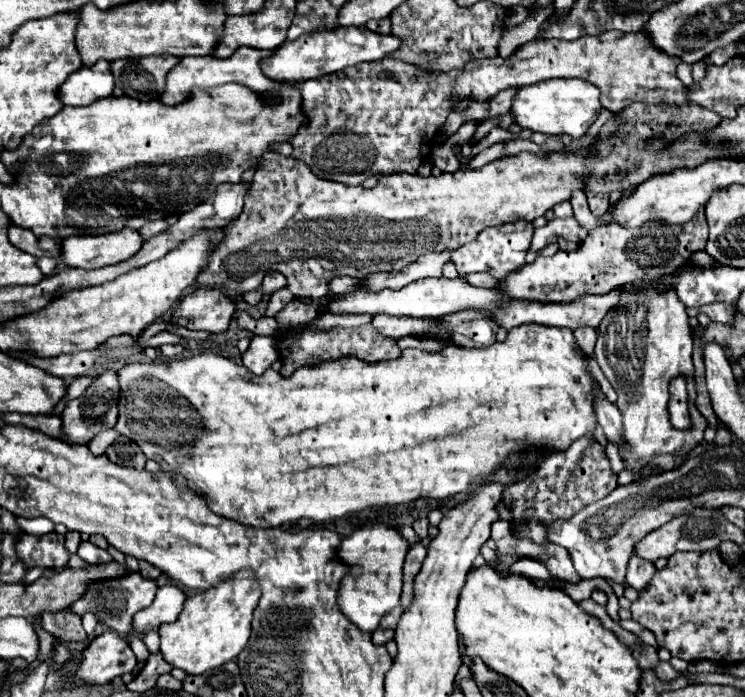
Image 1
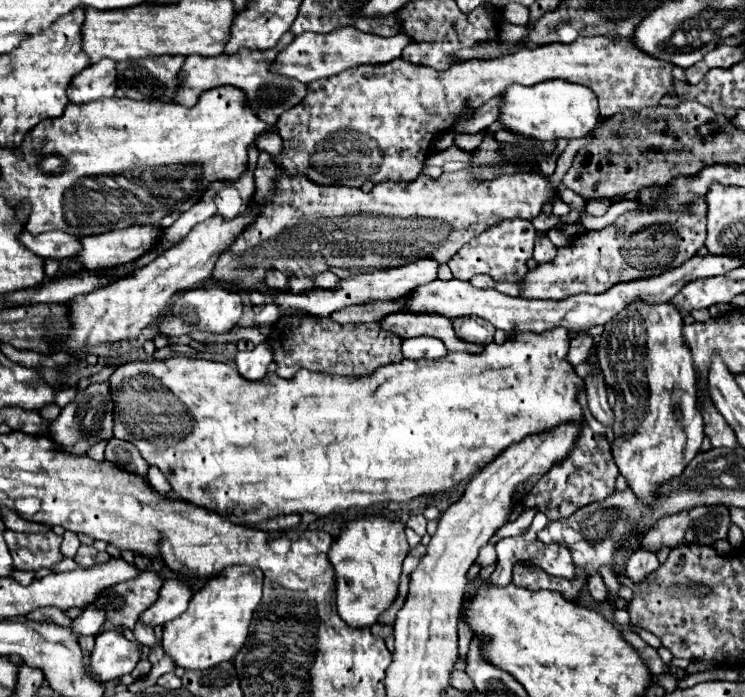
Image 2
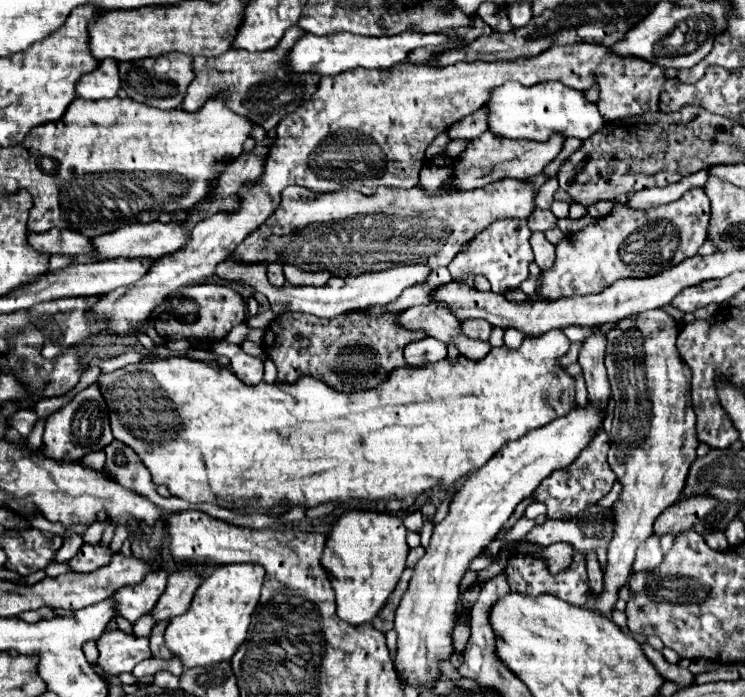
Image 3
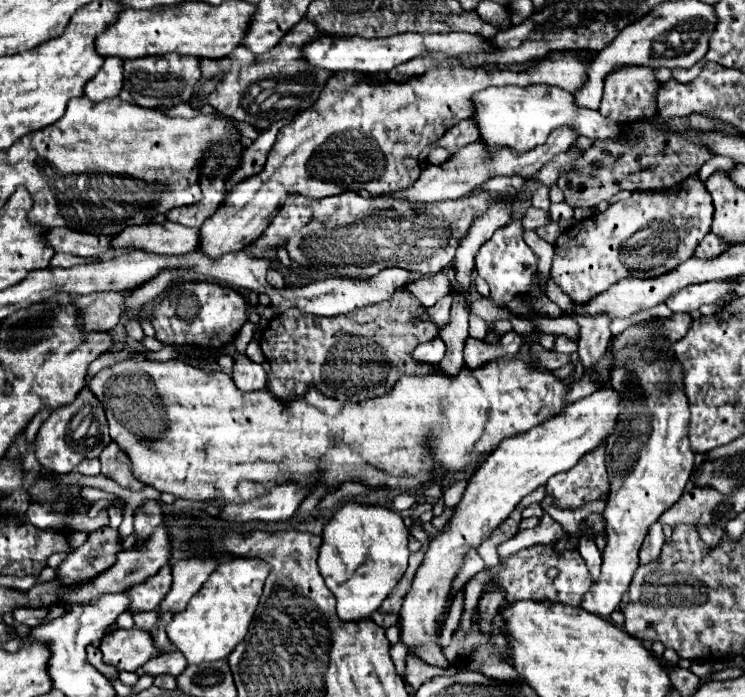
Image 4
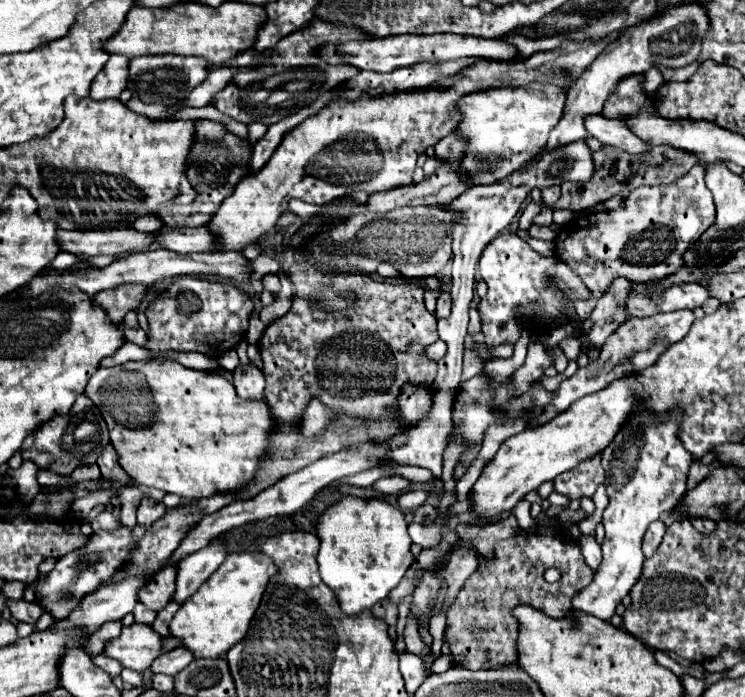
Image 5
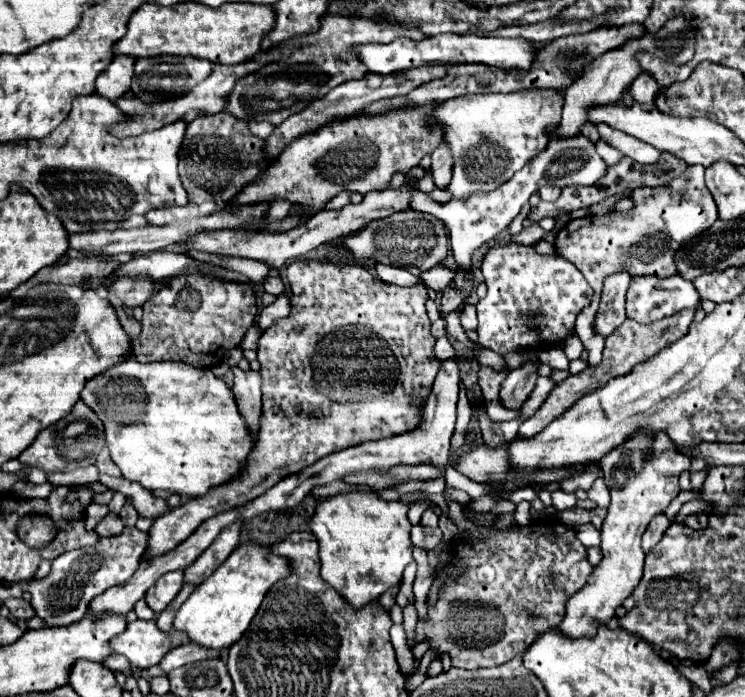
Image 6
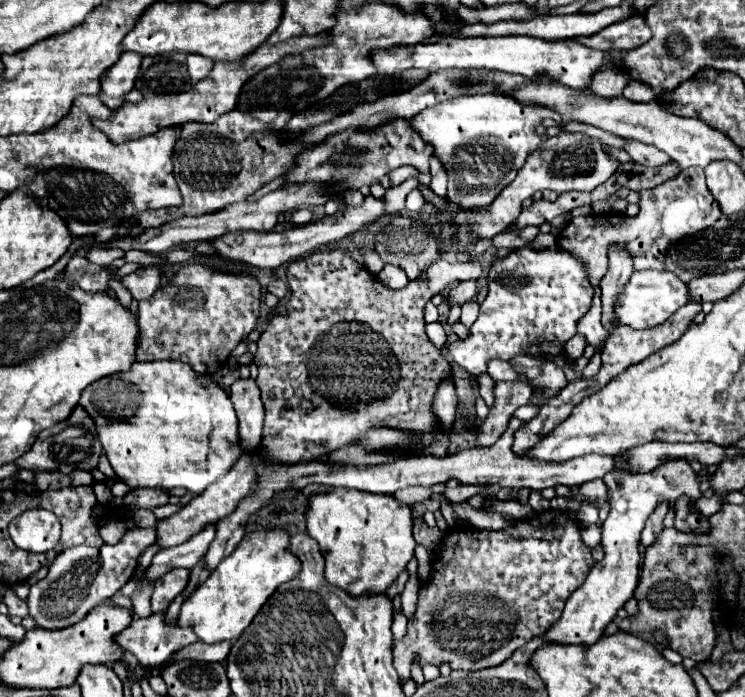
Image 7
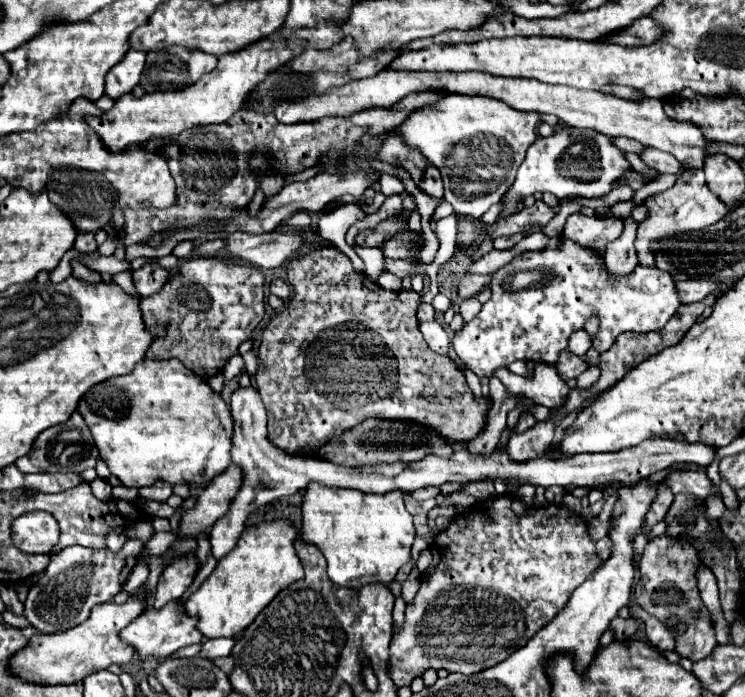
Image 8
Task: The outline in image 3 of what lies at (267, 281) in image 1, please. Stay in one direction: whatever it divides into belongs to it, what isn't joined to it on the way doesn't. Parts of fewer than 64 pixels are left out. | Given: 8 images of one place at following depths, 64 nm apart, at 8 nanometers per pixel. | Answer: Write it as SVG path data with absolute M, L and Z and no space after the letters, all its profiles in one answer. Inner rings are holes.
M270 264L268 266L268 280L272 286L284 286L286 278L282 274L282 266L280 264Z

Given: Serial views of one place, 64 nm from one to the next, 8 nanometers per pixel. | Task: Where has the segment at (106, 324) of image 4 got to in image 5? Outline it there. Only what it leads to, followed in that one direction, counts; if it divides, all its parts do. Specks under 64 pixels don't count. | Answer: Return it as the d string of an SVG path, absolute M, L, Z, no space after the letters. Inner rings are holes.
M124 284L116 290L98 292L94 296L94 302L106 308L106 312L114 324L120 324L120 320L130 310L138 310L146 292L148 292L148 286L144 286L144 284Z

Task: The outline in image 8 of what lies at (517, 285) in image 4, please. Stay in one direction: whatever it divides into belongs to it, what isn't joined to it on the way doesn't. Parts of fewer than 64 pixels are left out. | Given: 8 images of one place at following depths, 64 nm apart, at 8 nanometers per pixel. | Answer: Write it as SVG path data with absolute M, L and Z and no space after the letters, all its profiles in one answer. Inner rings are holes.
M574 244L574 252L546 248L516 256L510 264L494 272L490 290L492 298L482 306L480 314L466 322L452 340L460 362L468 364L478 378L490 378L498 368L506 368L514 360L556 364L570 334L582 330L594 314L600 320L600 330L592 342L598 352L604 352L622 332L652 332L664 328L680 306L674 280L668 272L654 266L636 266L628 276L612 280L608 278L604 260L600 258L600 264L596 264L596 254L578 244ZM524 270L540 270L542 282L526 290L514 290L514 274Z

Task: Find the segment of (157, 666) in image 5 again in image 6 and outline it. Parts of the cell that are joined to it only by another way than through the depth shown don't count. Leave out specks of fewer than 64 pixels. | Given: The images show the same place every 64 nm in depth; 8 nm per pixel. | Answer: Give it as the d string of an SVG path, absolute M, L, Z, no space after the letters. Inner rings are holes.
M184 644L184 646L178 646L174 650L170 650L166 654L166 658L162 658L160 662L160 668L164 672L170 672L172 668L180 668L184 666L186 662L196 662L196 660L206 660L206 658L220 658L222 656L222 650L220 652L208 652L206 648L200 648L198 644Z

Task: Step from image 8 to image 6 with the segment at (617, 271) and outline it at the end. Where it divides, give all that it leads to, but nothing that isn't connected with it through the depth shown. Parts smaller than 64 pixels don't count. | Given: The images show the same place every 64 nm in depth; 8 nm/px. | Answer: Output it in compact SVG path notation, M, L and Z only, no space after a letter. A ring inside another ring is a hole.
M618 272L604 280L602 302L596 316L596 332L600 332L602 336L610 336L614 328L618 328L626 320L624 300L628 284L630 284L628 272Z

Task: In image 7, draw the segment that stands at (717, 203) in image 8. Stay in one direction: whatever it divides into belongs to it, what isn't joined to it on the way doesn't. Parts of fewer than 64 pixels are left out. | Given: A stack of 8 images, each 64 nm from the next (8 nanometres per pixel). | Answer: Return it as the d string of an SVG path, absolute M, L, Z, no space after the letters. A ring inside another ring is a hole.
M688 168L684 170L680 176L676 176L674 180L668 180L652 190L644 190L640 192L640 214L636 218L630 216L622 216L622 214L604 214L604 216L576 216L570 218L568 224L572 224L576 228L575 237L583 241L585 238L594 236L594 240L586 246L590 246L588 250L578 248L578 244L572 244L570 250L576 252L576 256L580 260L584 260L588 272L590 272L590 280L596 288L596 296L592 302L592 308L588 310L588 314L578 321L577 331L586 336L588 344L592 344L596 348L596 354L592 356L590 364L584 368L580 378L588 378L588 376L596 376L596 372L600 370L600 350L598 344L600 340L604 340L606 330L600 322L602 318L602 306L600 306L600 280L608 268L608 246L610 244L620 244L624 248L630 250L632 258L634 258L634 268L636 270L664 270L664 254L668 250L670 244L674 244L676 240L688 236L688 234L696 234L698 230L710 228L718 218L722 216L720 206L716 204L714 196L708 192L706 182L704 182L704 170L702 168Z

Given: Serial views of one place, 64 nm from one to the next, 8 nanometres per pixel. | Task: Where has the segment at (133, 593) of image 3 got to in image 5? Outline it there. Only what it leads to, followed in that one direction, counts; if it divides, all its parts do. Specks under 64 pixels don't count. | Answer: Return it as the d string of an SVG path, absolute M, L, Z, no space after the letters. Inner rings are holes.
M166 566L154 574L154 578L140 590L140 602L158 612L162 610L174 596L176 590L176 566Z

